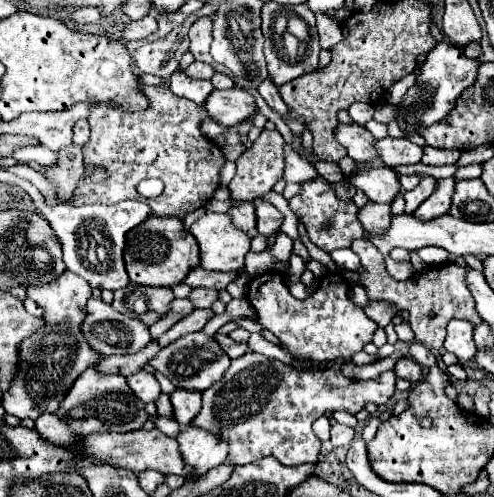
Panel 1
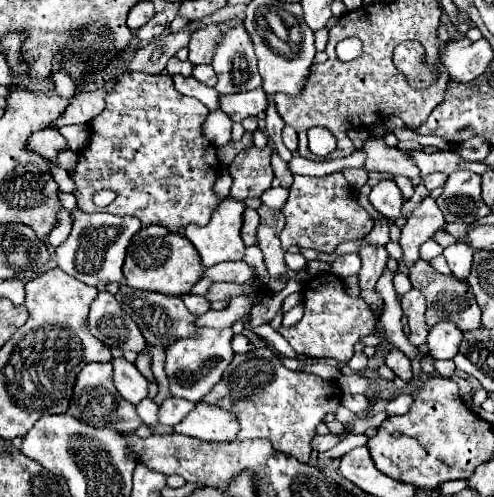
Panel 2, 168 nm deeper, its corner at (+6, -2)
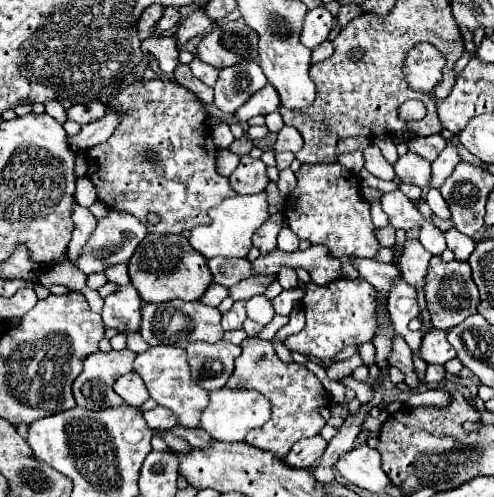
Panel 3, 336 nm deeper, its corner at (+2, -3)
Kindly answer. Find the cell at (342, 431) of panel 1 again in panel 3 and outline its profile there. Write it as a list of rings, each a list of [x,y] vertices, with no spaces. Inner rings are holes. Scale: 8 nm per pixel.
[[[316,435],[316,437],[308,437],[308,439],[300,439],[290,451],[288,455],[282,459],[288,467],[294,469],[310,469],[314,467],[314,463],[322,457],[322,453],[326,451],[326,441]]]

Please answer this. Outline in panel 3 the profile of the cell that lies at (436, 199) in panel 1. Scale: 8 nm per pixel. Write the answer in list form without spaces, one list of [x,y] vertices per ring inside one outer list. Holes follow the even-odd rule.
[[[406,241],[404,253],[400,259],[402,279],[414,289],[424,289],[430,259],[432,259],[432,255],[420,245],[420,241]]]

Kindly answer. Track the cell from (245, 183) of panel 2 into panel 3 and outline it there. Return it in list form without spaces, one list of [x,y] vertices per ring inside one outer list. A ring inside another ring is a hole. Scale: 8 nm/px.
[[[250,155],[240,157],[240,165],[234,169],[234,173],[228,177],[230,185],[236,193],[240,195],[252,195],[260,193],[268,185],[268,175],[266,175],[266,165],[262,159],[254,159]]]

